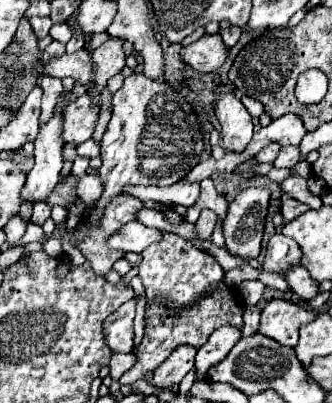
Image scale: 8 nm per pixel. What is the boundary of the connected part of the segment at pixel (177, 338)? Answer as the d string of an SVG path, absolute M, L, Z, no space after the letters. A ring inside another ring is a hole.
M162 231L162 239L142 251L138 277L146 289L144 337L142 343L134 347L132 355L136 363L120 377L120 385L132 385L144 379L146 373L152 373L180 345L200 349L212 331L222 325L232 325L236 329L244 327L244 309L238 295L224 283L224 271L218 261L208 251L172 231ZM208 289L212 291L210 295L206 295Z

